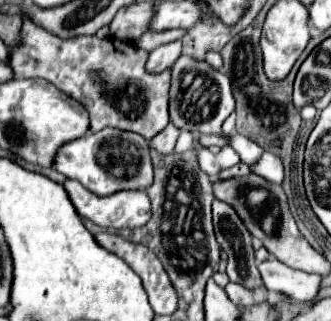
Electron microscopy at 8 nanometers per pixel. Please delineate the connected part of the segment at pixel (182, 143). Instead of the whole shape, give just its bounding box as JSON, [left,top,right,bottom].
[173,131,193,155]

